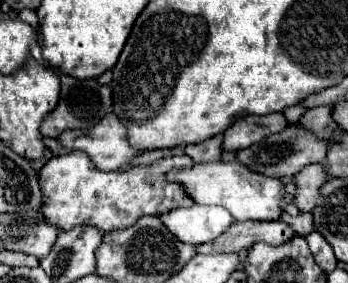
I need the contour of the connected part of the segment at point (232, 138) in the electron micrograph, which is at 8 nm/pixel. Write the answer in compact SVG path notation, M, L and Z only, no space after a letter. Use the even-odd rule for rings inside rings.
M269 113L263 117L243 117L225 131L223 149L225 151L239 151L253 143L259 143L263 137L271 133L279 133L289 125L283 113Z

